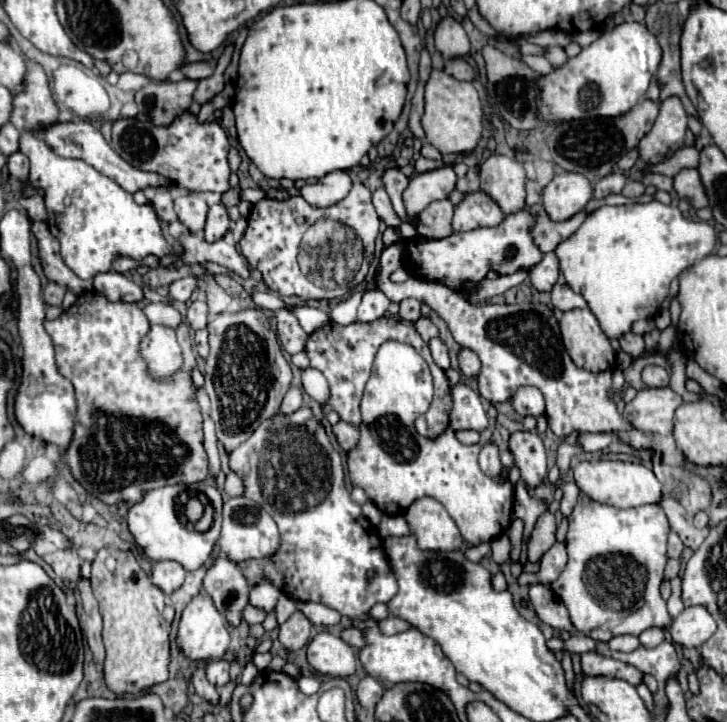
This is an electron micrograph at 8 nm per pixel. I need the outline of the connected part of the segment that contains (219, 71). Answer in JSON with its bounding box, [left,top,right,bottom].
[194,44,234,104]

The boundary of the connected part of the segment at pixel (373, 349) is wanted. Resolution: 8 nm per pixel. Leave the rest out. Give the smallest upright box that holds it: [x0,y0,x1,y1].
[306,316,416,426]

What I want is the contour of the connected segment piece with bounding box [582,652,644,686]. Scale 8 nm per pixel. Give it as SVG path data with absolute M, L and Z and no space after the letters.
M586 652L582 654L582 670L584 676L606 676L606 678L620 678L630 682L632 686L642 682L642 672L636 670L634 666L628 666L620 660L614 658L604 658L598 656L596 652Z

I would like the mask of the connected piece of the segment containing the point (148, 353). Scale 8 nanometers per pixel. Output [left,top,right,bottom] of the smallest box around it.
[140,326,182,378]

